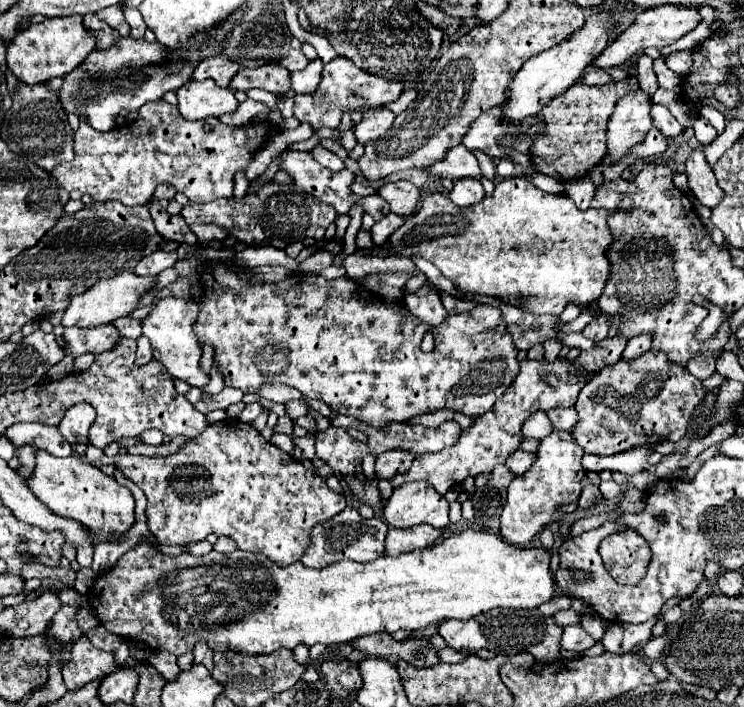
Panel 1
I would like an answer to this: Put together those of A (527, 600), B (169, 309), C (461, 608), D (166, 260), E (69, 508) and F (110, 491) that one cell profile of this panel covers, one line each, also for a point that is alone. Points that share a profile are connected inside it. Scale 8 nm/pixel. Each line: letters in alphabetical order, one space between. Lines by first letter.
A C
B
D
E F

